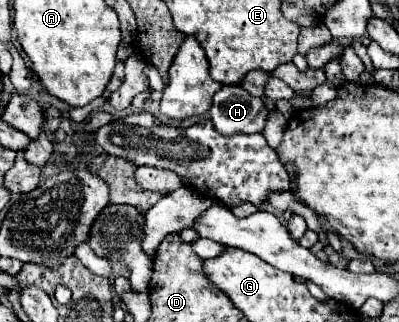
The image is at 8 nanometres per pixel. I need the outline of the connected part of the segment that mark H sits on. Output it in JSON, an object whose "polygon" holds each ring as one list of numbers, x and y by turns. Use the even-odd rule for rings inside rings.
{"polygon":[[222,87,210,107,210,119,222,135,262,133,268,113,262,99,252,97,242,87]]}

